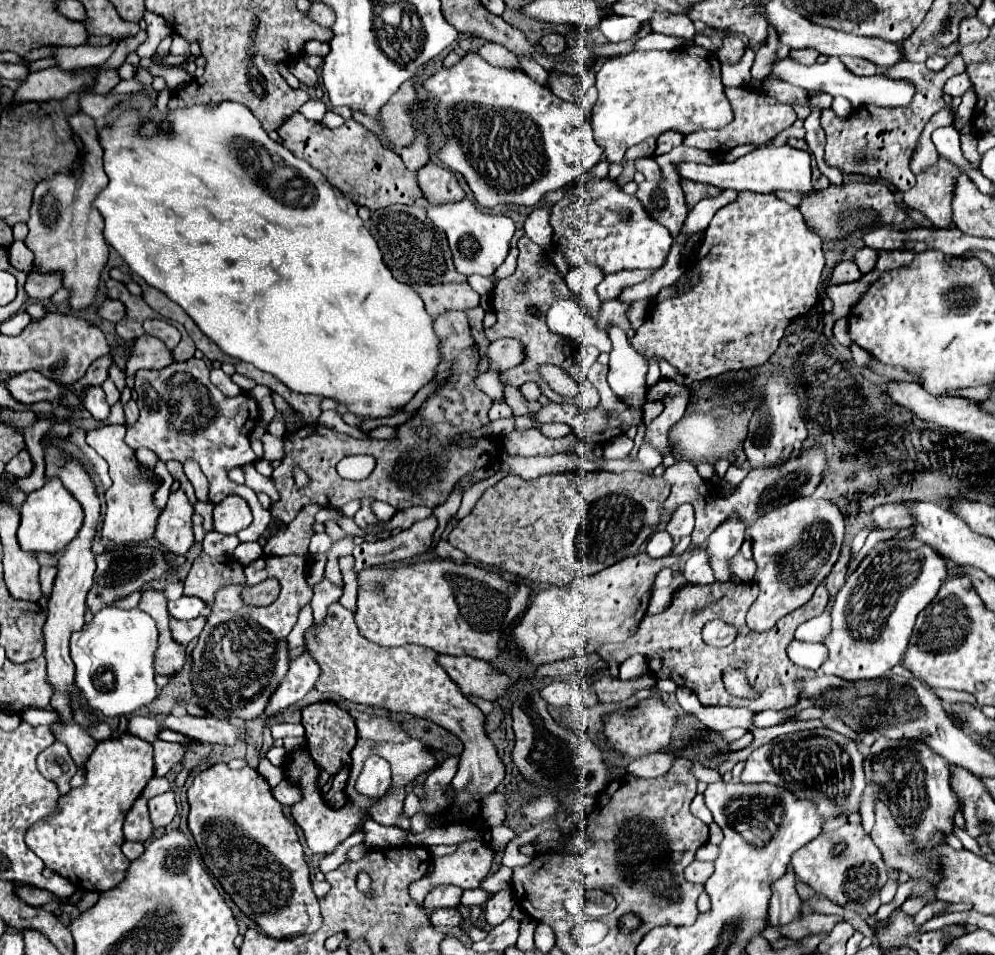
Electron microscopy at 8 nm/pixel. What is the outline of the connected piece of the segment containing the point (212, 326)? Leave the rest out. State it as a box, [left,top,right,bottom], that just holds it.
[94,100,440,418]

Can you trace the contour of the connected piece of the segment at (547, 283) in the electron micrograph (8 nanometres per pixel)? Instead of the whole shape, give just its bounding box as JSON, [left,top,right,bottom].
[486,236,588,386]

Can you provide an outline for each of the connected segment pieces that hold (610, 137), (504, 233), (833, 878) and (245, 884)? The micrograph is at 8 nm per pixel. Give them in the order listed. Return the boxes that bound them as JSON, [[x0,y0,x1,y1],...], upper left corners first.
[[592,44,734,162],[428,200,514,276],[790,792,888,918],[188,764,322,938]]

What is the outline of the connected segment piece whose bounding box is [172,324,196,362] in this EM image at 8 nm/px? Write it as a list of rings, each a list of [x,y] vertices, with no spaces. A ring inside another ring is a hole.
[[[174,324],[174,326],[180,330],[182,340],[180,340],[180,344],[176,346],[176,350],[172,350],[172,358],[174,358],[174,362],[186,362],[186,360],[190,360],[190,358],[194,356],[196,346],[194,346],[192,338],[188,336],[188,332],[184,330],[184,326],[182,326],[182,324]]]

